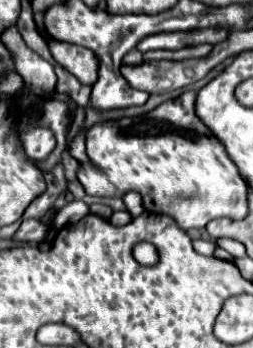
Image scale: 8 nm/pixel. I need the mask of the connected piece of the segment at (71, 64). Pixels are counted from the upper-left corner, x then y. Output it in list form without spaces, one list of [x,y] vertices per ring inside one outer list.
[[[49,38],[47,44],[57,64],[61,64],[67,72],[71,72],[79,82],[95,84],[99,62],[93,52],[89,52],[87,48],[75,46],[75,44],[53,40],[53,38]]]

